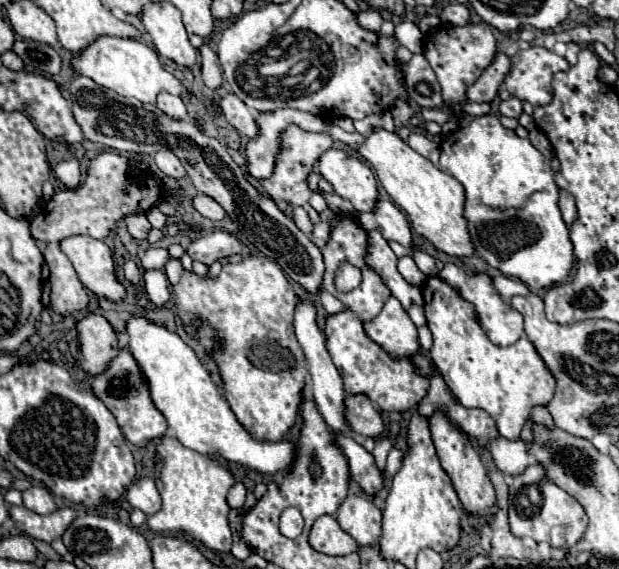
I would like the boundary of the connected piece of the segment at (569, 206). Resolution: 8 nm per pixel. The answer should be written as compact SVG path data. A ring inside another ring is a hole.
M560 191L558 207L560 207L562 219L566 221L566 225L572 225L574 217L576 217L576 205L574 205L574 197L572 197L568 191Z

